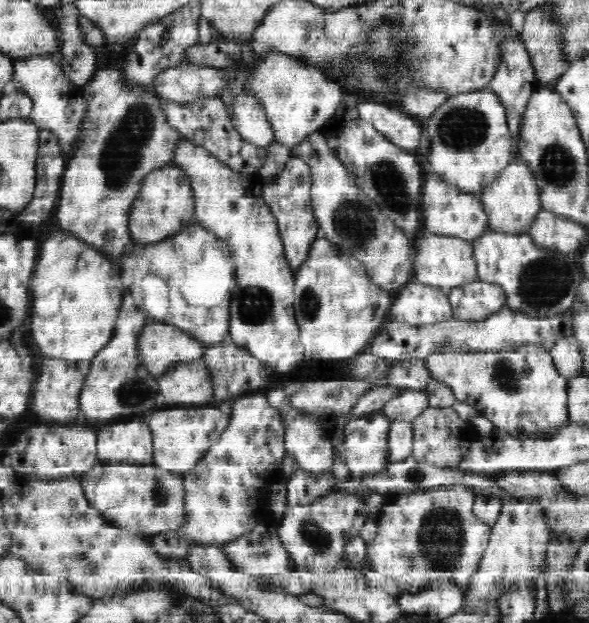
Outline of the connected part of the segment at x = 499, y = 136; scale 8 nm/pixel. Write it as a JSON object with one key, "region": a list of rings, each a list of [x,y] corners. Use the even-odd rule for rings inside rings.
{"region":[[[491,89],[465,92],[453,97],[438,107],[430,119],[426,119],[426,137],[430,140],[429,151],[426,153],[426,169],[429,174],[437,175],[442,181],[456,186],[462,192],[481,192],[490,185],[504,167],[516,154],[516,137],[508,128],[507,111],[500,104],[500,99]]]}

